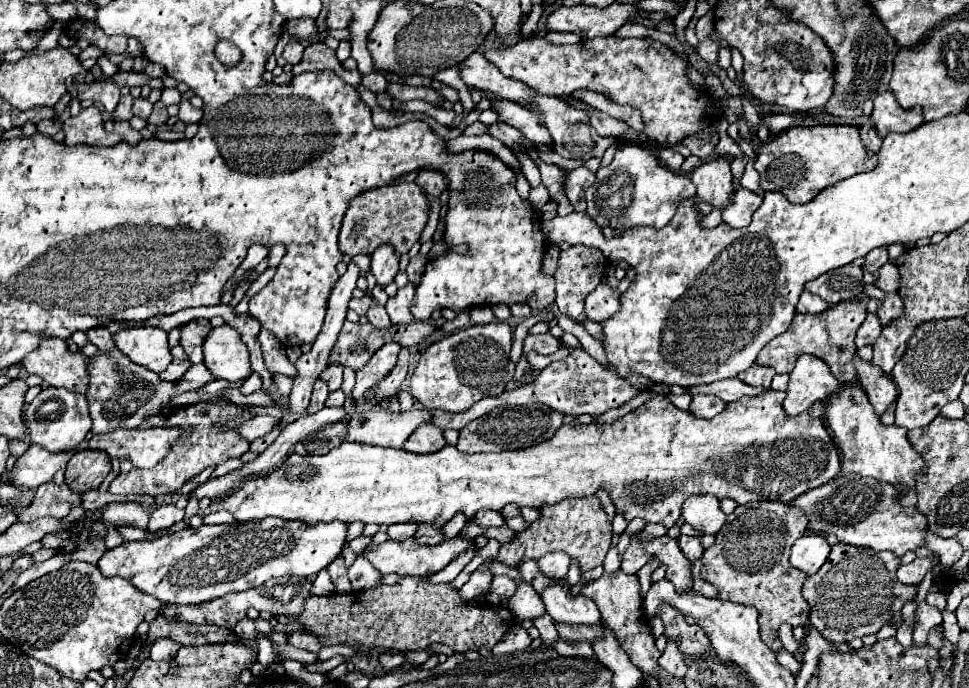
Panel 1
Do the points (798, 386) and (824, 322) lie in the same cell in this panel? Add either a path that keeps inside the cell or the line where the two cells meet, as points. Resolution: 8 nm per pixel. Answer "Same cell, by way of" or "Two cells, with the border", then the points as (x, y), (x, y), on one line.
Two cells, with the border (789, 375), (795, 368), (796, 362), (801, 355), (812, 355), (824, 360), (830, 366), (834, 376), (844, 386)

